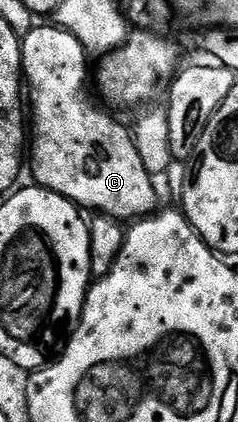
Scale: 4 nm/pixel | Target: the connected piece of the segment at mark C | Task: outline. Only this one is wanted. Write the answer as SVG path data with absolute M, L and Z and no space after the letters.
M48 22L41 24L44 24L41 28L40 25L32 27L30 34L22 38L20 46L20 67L26 81L26 96L30 101L30 168L32 164L35 183L62 194L81 210L93 208L93 213L110 216L113 220L135 222L153 215L158 208L157 181L143 166L133 133L128 133L110 113L96 108L92 101L88 93L90 60L86 51L78 38L66 29Z

